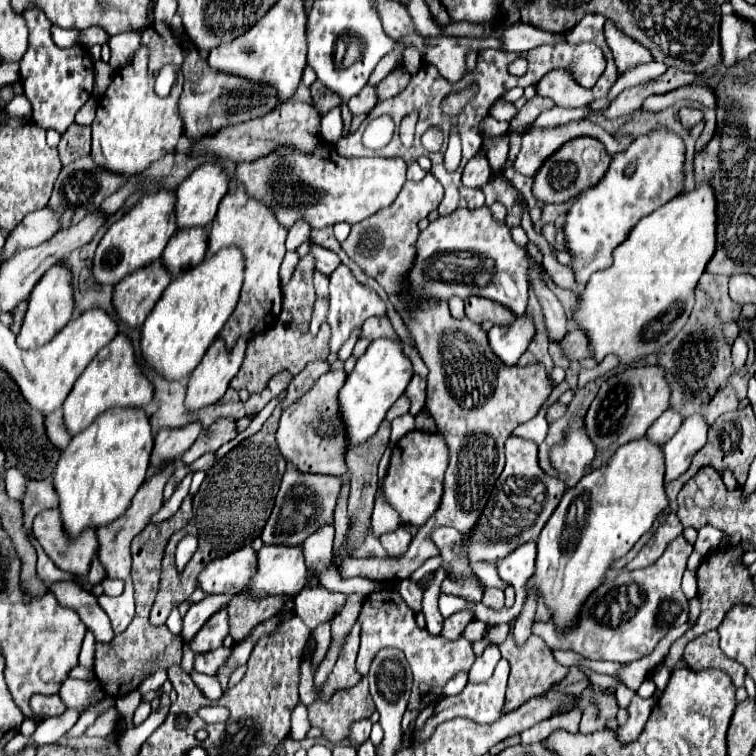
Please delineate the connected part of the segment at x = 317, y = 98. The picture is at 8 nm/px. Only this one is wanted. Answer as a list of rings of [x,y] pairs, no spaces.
[[[316,80],[312,84],[312,104],[320,114],[326,114],[332,108],[340,106],[340,96],[336,96],[332,90],[324,88],[324,84],[320,84],[320,80]]]

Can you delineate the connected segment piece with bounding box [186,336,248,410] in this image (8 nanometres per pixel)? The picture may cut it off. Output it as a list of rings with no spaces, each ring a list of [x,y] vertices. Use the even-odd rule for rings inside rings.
[[[242,336],[238,344],[234,344],[234,348],[226,348],[222,338],[214,340],[214,344],[208,348],[206,356],[192,372],[192,378],[188,382],[188,392],[186,392],[188,410],[206,408],[210,404],[216,404],[224,396],[230,380],[240,370],[246,344],[248,340]]]

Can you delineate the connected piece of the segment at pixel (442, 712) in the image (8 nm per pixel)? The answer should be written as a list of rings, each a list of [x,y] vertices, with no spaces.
[[[500,660],[492,678],[482,682],[482,684],[466,684],[466,688],[456,694],[442,700],[436,706],[436,712],[430,716],[426,722],[424,730],[416,736],[418,742],[426,740],[438,724],[444,720],[450,720],[454,716],[464,716],[464,718],[489,717],[488,722],[492,723],[502,716],[502,706],[504,706],[504,692],[506,692],[506,680],[508,680],[510,664],[506,660]]]

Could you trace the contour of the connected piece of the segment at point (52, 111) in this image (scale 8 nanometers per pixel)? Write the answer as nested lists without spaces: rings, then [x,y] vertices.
[[[30,8],[26,10],[24,18],[30,30],[30,42],[28,42],[28,52],[20,62],[20,82],[24,86],[24,94],[28,102],[32,104],[32,122],[36,122],[36,126],[44,130],[52,128],[64,134],[66,128],[74,122],[76,112],[92,96],[94,60],[90,52],[82,46],[58,48],[50,36],[52,24],[46,20],[46,16],[40,10]]]

